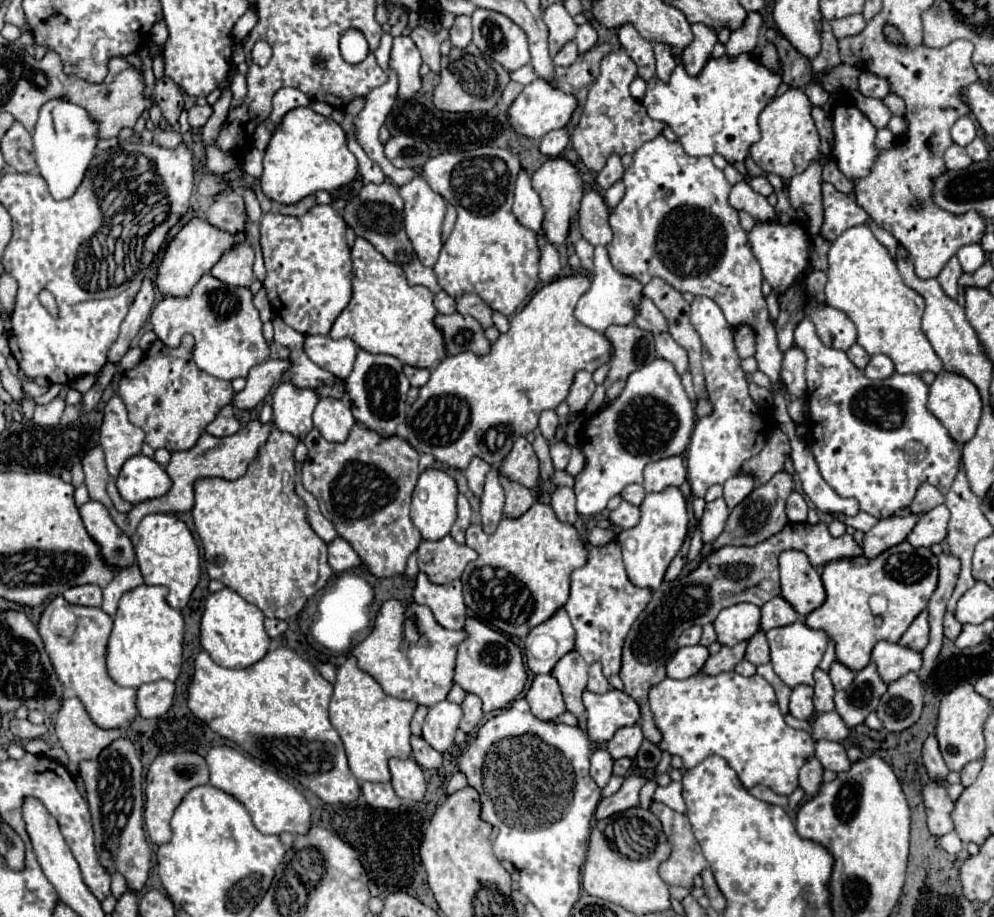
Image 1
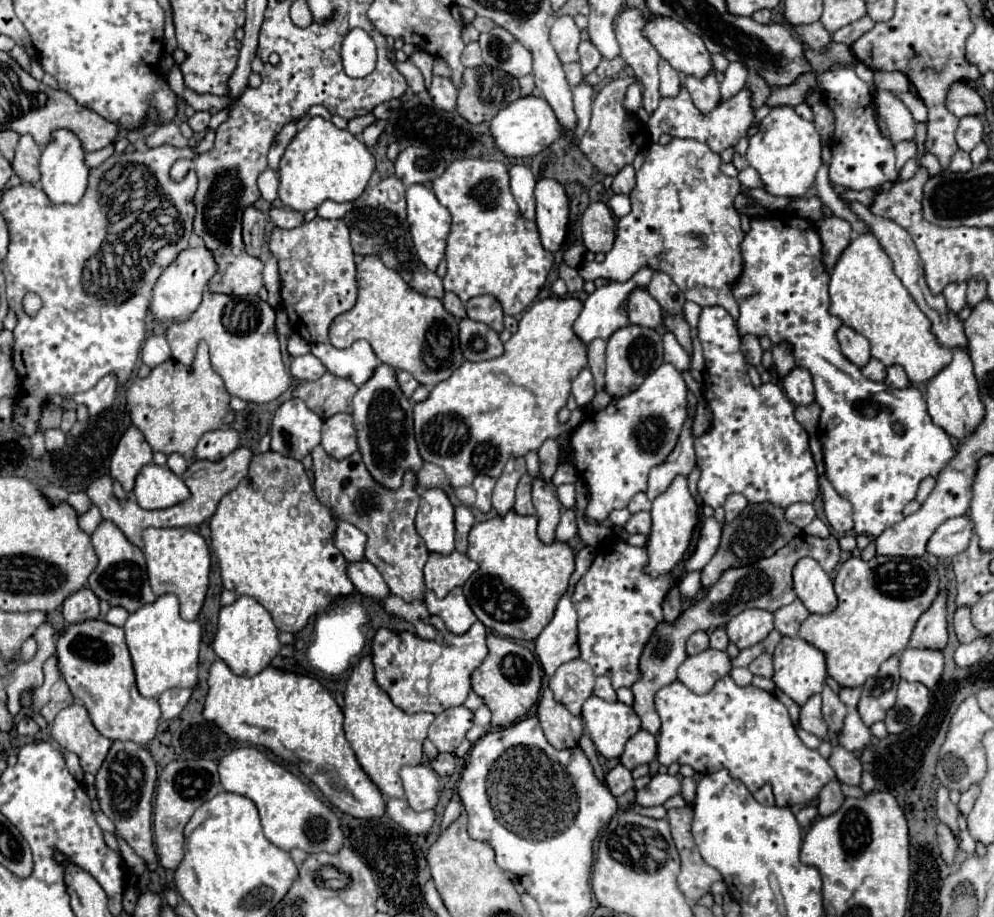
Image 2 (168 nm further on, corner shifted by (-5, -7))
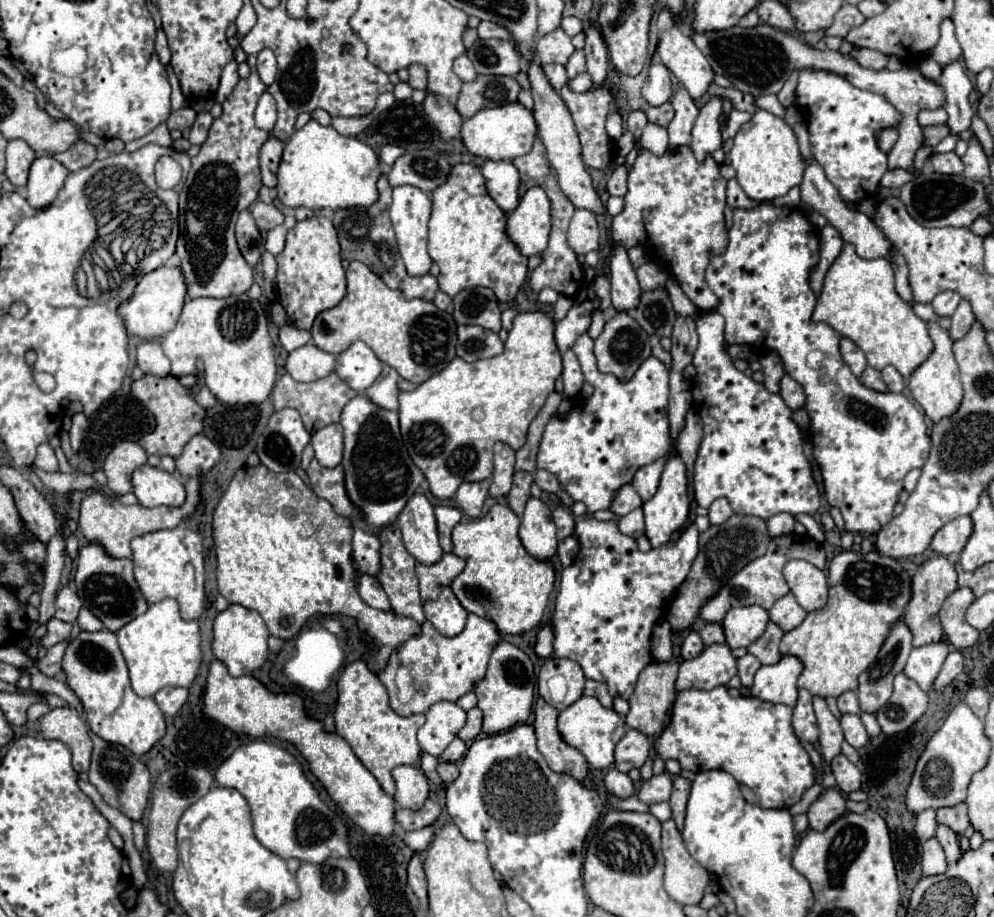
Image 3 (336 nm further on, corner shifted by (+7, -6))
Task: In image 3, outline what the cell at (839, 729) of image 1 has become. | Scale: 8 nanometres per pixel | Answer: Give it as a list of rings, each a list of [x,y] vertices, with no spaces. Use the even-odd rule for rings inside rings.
[[[843,714],[841,728],[845,734],[845,742],[849,742],[853,748],[861,748],[869,742],[865,726],[861,724],[861,718],[857,714]]]

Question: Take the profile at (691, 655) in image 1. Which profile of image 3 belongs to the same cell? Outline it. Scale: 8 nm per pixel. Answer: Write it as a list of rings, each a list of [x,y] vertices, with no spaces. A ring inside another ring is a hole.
[[[727,644],[705,646],[703,652],[691,660],[683,660],[675,688],[677,690],[711,690],[715,686],[725,686],[737,674],[735,658]]]

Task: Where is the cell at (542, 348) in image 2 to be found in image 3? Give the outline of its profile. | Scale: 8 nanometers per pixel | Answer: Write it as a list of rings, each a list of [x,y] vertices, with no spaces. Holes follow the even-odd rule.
[[[541,310],[519,312],[513,320],[513,328],[509,330],[509,338],[505,342],[503,354],[475,362],[465,362],[461,358],[455,358],[445,370],[431,376],[415,390],[399,394],[399,422],[401,422],[403,442],[407,446],[411,460],[425,474],[433,496],[445,500],[457,492],[461,482],[475,482],[489,478],[493,472],[491,448],[495,442],[505,442],[515,450],[519,450],[525,444],[527,428],[531,420],[539,414],[539,408],[553,392],[555,380],[561,376],[563,370],[563,362],[553,338],[553,330],[555,330],[555,320],[547,312]]]

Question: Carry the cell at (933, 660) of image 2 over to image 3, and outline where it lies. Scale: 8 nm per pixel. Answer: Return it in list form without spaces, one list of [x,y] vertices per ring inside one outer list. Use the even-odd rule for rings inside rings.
[[[943,642],[927,644],[927,646],[921,646],[921,648],[913,648],[909,658],[907,658],[903,674],[907,678],[915,680],[919,684],[919,688],[929,692],[947,654],[949,654],[949,646],[943,644]]]

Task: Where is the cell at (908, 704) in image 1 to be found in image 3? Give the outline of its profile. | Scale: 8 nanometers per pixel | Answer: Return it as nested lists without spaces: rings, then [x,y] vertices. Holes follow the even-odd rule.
[[[905,674],[895,676],[893,696],[877,712],[879,726],[885,734],[897,734],[917,722],[927,708],[927,694]]]

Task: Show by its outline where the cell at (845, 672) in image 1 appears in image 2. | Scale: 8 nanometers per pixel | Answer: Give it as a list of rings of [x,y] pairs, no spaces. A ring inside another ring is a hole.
[[[845,687],[845,689],[841,689],[841,693],[839,693],[839,699],[841,699],[847,707],[857,707],[859,697],[861,697],[861,689],[859,689],[859,687],[855,687],[855,689]]]

